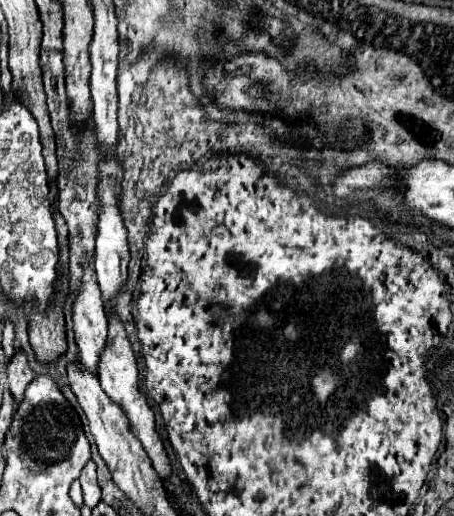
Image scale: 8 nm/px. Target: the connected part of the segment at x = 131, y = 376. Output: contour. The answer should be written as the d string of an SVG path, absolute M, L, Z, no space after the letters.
M107 305L105 307L105 315L107 315L107 323L109 323L109 335L107 335L107 343L99 355L99 365L97 365L97 375L99 375L99 381L103 385L103 391L113 399L113 401L119 401L119 405L123 405L123 411L127 413L129 421L131 421L131 429L135 429L135 437L139 437L143 449L147 451L149 459L153 461L153 469L157 471L157 475L161 479L169 477L171 475L171 463L165 455L165 449L163 449L163 443L155 431L155 417L153 417L153 411L151 407L147 405L147 399L139 393L139 387L137 387L137 359L135 359L135 353L133 353L133 347L127 339L127 333L125 333L125 327L119 319L119 315L115 313L113 305Z

